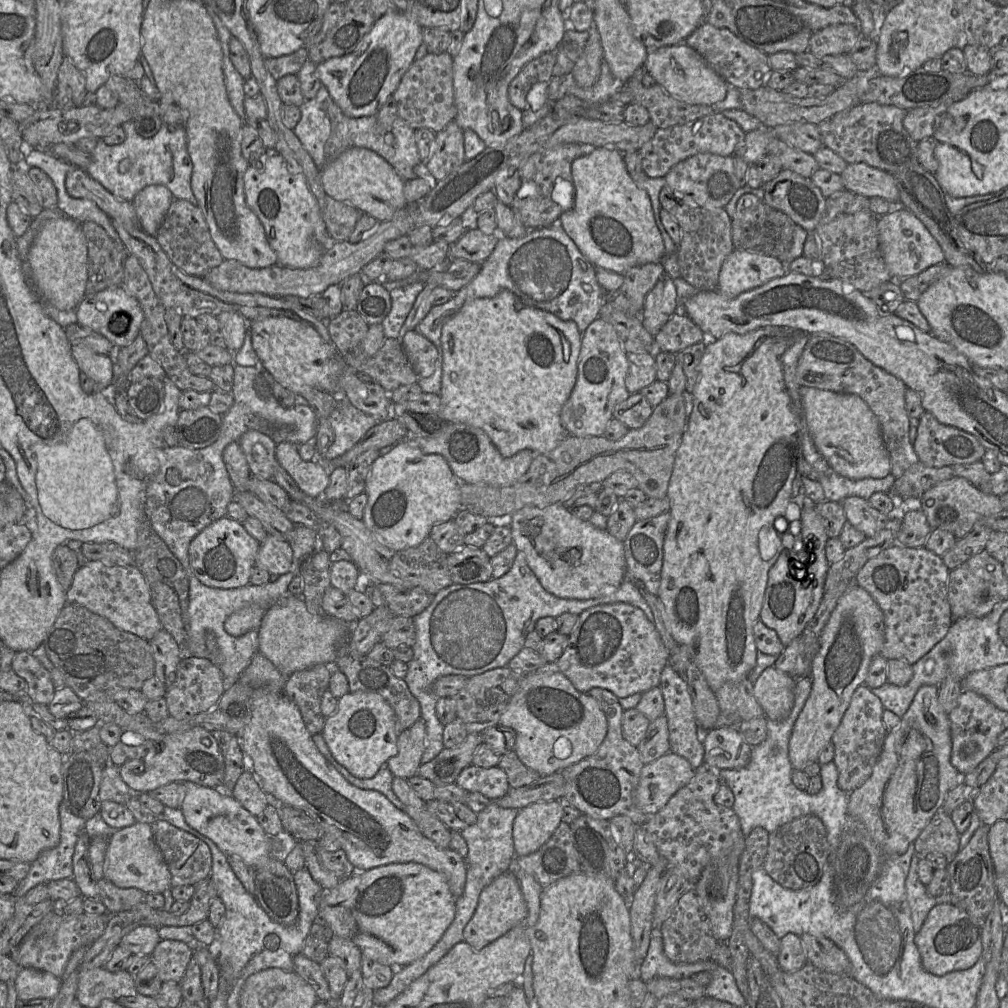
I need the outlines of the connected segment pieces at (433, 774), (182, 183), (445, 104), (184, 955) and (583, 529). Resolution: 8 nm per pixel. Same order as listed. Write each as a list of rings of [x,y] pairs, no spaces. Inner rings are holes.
[[[470,733],[461,744],[453,748],[443,748],[431,761],[421,764],[416,775],[428,779],[435,786],[455,783],[460,772],[472,764],[473,755],[482,742],[482,733]]]
[[[129,120],[121,126],[126,138],[121,144],[107,145],[103,139],[98,139],[92,151],[92,161],[86,167],[87,173],[101,183],[117,199],[132,201],[135,195],[144,187],[152,184],[165,185],[175,198],[184,199],[198,205],[191,188],[193,164],[187,147],[187,133],[184,126],[177,126],[170,132],[167,123],[162,122],[159,131],[150,138],[139,135],[134,123]],[[123,159],[130,160],[126,172],[118,170]]]
[[[445,51],[440,54],[428,53],[423,58],[415,60],[403,75],[393,97],[397,103],[398,115],[411,128],[428,128],[435,133],[441,131],[457,115],[454,101],[453,57]]]
[[[161,940],[149,956],[162,982],[180,982],[193,956],[194,946],[177,940]]]
[[[563,503],[539,508],[525,506],[511,515],[512,543],[526,556],[527,563],[541,585],[549,593],[566,599],[587,600],[614,592],[627,577],[627,565],[622,541],[608,530],[595,527],[589,520],[575,516]]]

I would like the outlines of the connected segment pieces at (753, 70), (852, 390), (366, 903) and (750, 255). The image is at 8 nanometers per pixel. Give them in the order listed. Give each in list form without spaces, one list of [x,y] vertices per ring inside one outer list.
[[[702,22],[686,39],[686,43],[699,52],[728,85],[738,89],[757,89],[764,86],[772,71],[768,55],[747,44],[727,28],[717,28],[708,22]]]
[[[825,332],[810,334],[796,367],[796,382],[800,387],[859,395],[879,421],[882,438],[890,456],[890,473],[896,479],[919,462],[909,439],[910,418],[905,407],[907,386],[899,378],[866,359],[850,342]]]
[[[392,863],[357,871],[332,889],[323,890],[319,920],[337,935],[354,942],[364,954],[377,962],[400,968],[427,954],[441,939],[455,917],[456,899],[443,874],[419,863]]]
[[[735,249],[723,262],[718,291],[729,298],[760,287],[789,272],[775,257],[743,249]]]

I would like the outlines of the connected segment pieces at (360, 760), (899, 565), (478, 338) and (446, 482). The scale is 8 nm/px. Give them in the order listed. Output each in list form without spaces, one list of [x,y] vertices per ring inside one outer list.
[[[348,692],[338,699],[336,711],[325,719],[322,735],[334,759],[353,776],[372,778],[390,757],[397,754],[398,734],[395,730],[396,716],[392,707],[378,694]]]
[[[900,544],[881,551],[860,569],[856,583],[873,597],[884,615],[884,642],[880,654],[885,659],[902,659],[913,665],[947,635],[954,621],[948,600],[949,575],[950,570],[941,556],[925,547],[907,548]]]
[[[502,290],[491,298],[476,298],[464,304],[442,327],[441,346],[443,350],[442,382],[440,390],[441,416],[446,423],[462,423],[482,429],[504,458],[509,458],[524,449],[542,454],[554,450],[568,436],[561,424],[561,410],[568,400],[577,380],[578,360],[582,333],[577,324],[564,321],[554,314],[525,304],[509,290]]]
[[[410,440],[394,444],[371,465],[365,481],[368,497],[362,520],[377,540],[393,550],[419,545],[433,526],[453,519],[460,510],[460,485],[465,483],[452,472],[439,454],[424,454]]]

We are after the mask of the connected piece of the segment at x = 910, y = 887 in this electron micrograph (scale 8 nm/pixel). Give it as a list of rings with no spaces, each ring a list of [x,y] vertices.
[[[915,852],[910,863],[905,881],[907,901],[911,911],[911,919],[915,933],[918,933],[931,909],[941,903],[951,903],[954,898],[950,892],[934,897],[928,894],[926,887],[918,877],[920,855]]]

